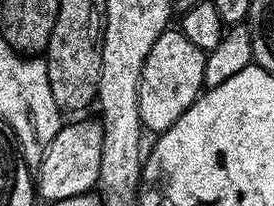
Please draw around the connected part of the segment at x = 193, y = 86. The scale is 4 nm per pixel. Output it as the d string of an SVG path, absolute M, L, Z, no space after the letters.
M169 29L163 31L154 41L154 49L146 57L142 65L140 74L140 84L138 85L138 113L141 124L148 127L152 133L159 133L170 129L186 109L205 90L204 70L206 52L198 49L198 45L193 45L179 29Z

